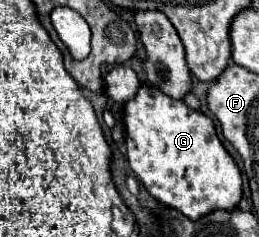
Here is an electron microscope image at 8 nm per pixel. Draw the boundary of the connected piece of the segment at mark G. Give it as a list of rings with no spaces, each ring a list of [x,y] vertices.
[[[140,84],[136,96],[122,108],[122,124],[126,130],[130,168],[158,202],[176,208],[190,220],[196,220],[214,210],[234,210],[238,206],[242,198],[240,168],[218,140],[214,122],[206,114],[188,108],[182,100],[174,100],[160,90],[150,88],[148,84]]]

